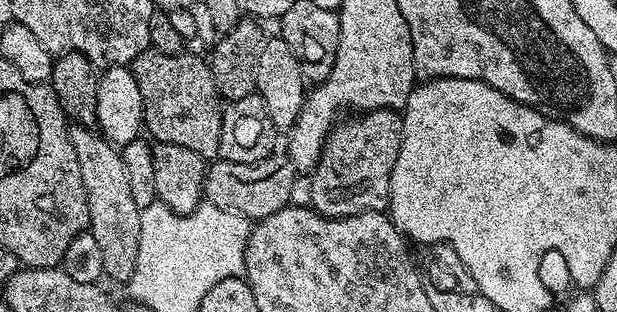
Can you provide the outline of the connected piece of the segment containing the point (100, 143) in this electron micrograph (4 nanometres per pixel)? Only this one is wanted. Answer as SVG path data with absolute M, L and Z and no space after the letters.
M70 125L72 147L80 163L80 179L84 179L84 191L88 199L90 224L88 232L100 247L103 271L114 281L129 282L136 271L136 255L140 252L140 215L132 199L132 186L128 183L128 171L124 171L121 152L105 139L97 128L89 125Z

